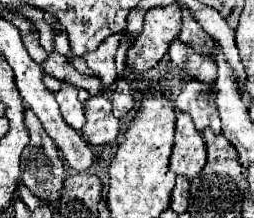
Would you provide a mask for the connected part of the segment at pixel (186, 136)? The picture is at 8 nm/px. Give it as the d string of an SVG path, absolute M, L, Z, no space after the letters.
M178 113L170 169L176 175L194 179L204 165L206 165L206 143L202 139L202 133L196 131L190 115Z

